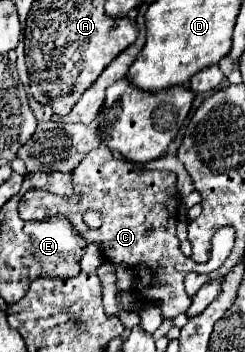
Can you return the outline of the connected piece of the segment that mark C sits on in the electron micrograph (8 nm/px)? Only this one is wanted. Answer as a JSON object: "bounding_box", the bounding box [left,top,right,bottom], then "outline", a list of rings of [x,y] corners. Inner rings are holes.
{"bounding_box":[20,144,194,318],"outline":[[[100,144],[72,172],[72,184],[74,192],[70,198],[46,190],[28,190],[20,200],[20,216],[24,220],[66,216],[86,242],[100,246],[108,262],[138,272],[132,288],[136,296],[144,302],[158,304],[164,318],[176,318],[186,312],[192,298],[184,292],[184,276],[192,272],[194,260],[180,252],[180,240],[176,236],[176,174],[164,170],[136,172],[126,160],[112,158],[112,152]],[[90,208],[102,212],[104,222],[98,230],[86,228],[83,221],[84,212]]]}

